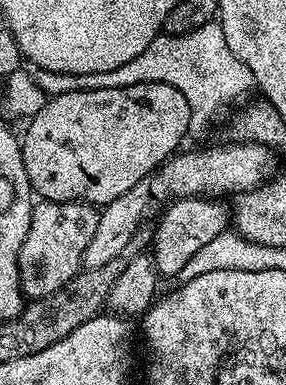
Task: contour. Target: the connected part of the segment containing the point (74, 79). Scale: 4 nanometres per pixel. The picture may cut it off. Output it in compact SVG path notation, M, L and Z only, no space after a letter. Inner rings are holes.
M219 22L198 26L198 30L190 30L190 34L181 36L155 36L150 46L146 46L146 50L138 54L138 58L130 58L130 62L114 66L114 70L102 70L98 74L62 74L58 70L41 68L35 73L35 77L36 85L48 98L86 90L125 88L135 84L174 86L174 90L178 90L178 94L182 94L182 98L186 98L190 106L193 133L202 131L223 108L231 109L239 96L246 95L254 88L251 70L246 62L242 62L242 58L235 56L234 50L230 50Z

